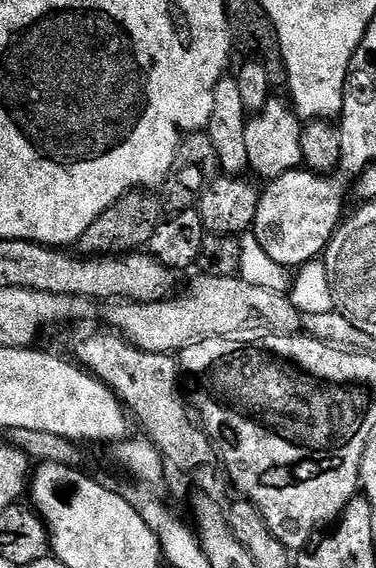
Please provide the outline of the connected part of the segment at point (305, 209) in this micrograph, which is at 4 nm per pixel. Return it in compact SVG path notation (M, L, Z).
M295 170L271 179L266 184L266 192L264 188L261 193L253 222L253 227L259 228L266 239L264 251L286 270L317 260L323 255L322 251L327 251L336 231L334 212L342 208L342 188L336 181L329 180L329 175L301 174L301 171Z

